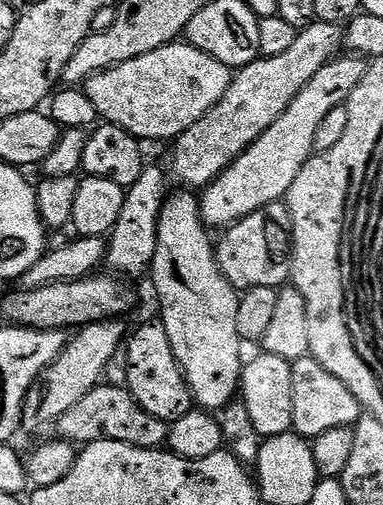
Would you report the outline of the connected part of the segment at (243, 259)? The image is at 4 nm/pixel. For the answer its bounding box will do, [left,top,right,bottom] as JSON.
[216,202,293,293]

